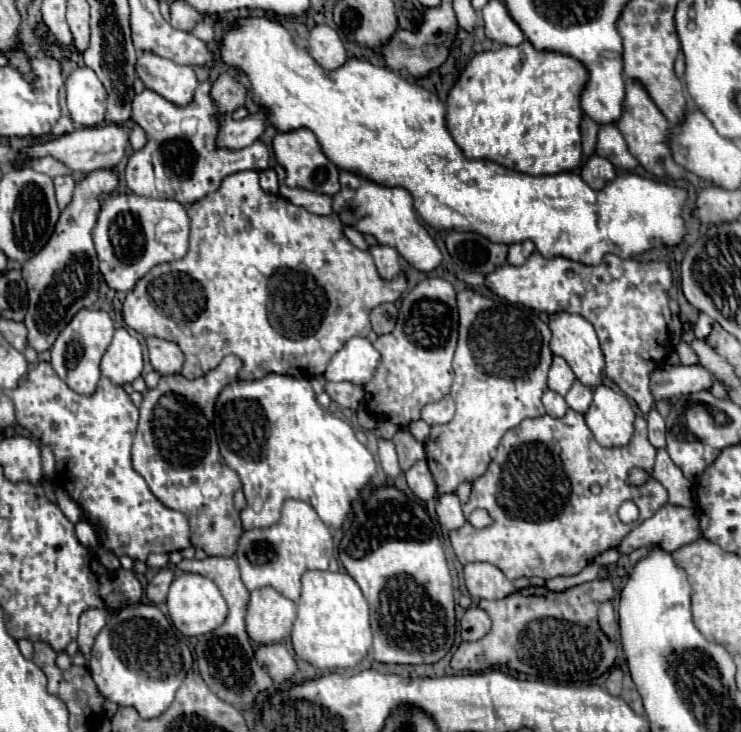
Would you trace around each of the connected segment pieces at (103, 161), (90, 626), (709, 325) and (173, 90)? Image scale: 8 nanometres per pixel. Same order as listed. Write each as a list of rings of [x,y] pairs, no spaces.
[[[99,125],[99,127],[91,127],[91,129],[77,129],[69,135],[49,139],[45,143],[35,143],[35,145],[23,147],[17,153],[13,167],[25,167],[23,161],[41,159],[45,155],[51,155],[57,161],[65,163],[73,173],[89,173],[89,171],[95,171],[95,169],[111,169],[111,167],[117,167],[117,163],[127,155],[125,151],[127,151],[127,145],[129,145],[129,133],[131,133],[131,129],[117,127],[117,125]]]
[[[101,609],[83,611],[83,615],[81,615],[81,619],[79,619],[77,643],[79,643],[79,649],[83,651],[83,655],[85,655],[87,659],[89,659],[93,641],[95,641],[95,637],[97,637],[97,633],[105,627],[107,619],[109,619],[109,611],[101,611]]]
[[[701,313],[699,315],[699,321],[693,325],[693,331],[695,331],[695,335],[701,335],[701,339],[705,341],[707,337],[709,337],[709,331],[713,329],[713,319],[709,319],[709,315],[705,315],[705,313]]]
[[[145,51],[139,55],[135,69],[147,89],[159,93],[173,105],[187,105],[193,101],[199,83],[193,67],[179,65]]]

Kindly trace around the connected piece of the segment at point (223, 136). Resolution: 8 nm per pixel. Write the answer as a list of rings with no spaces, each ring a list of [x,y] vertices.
[[[263,111],[249,115],[241,121],[227,117],[221,123],[221,131],[217,133],[217,147],[225,147],[231,151],[249,147],[249,143],[255,143],[261,137],[265,125],[267,125],[267,117]]]

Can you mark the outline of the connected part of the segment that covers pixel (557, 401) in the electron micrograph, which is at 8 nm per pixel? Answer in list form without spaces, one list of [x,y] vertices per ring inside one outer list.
[[[547,389],[547,391],[543,393],[543,405],[545,405],[547,415],[553,415],[553,417],[561,417],[561,415],[565,415],[567,409],[569,409],[567,403],[565,403],[565,399],[563,399],[559,393],[551,391],[551,389]]]

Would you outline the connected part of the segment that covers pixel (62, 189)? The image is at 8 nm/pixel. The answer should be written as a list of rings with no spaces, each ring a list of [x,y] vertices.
[[[65,175],[65,177],[55,177],[55,193],[57,193],[57,203],[59,203],[59,209],[65,209],[67,203],[71,201],[71,195],[73,195],[73,189],[75,189],[75,181],[73,177]]]

